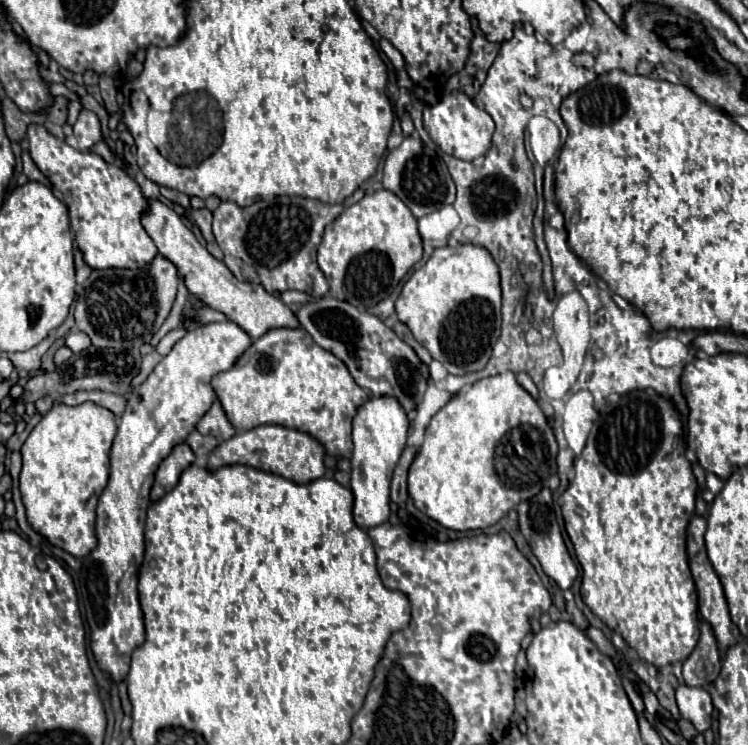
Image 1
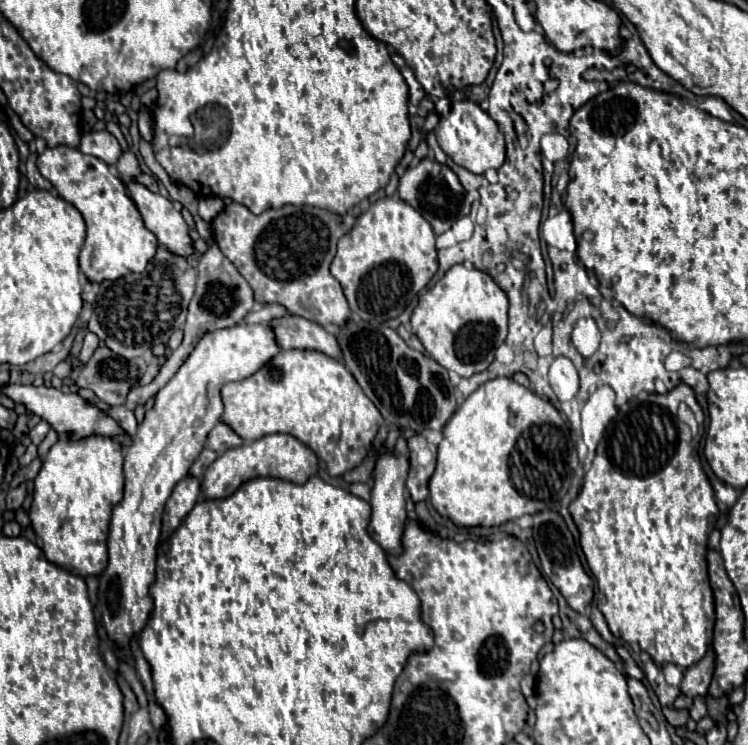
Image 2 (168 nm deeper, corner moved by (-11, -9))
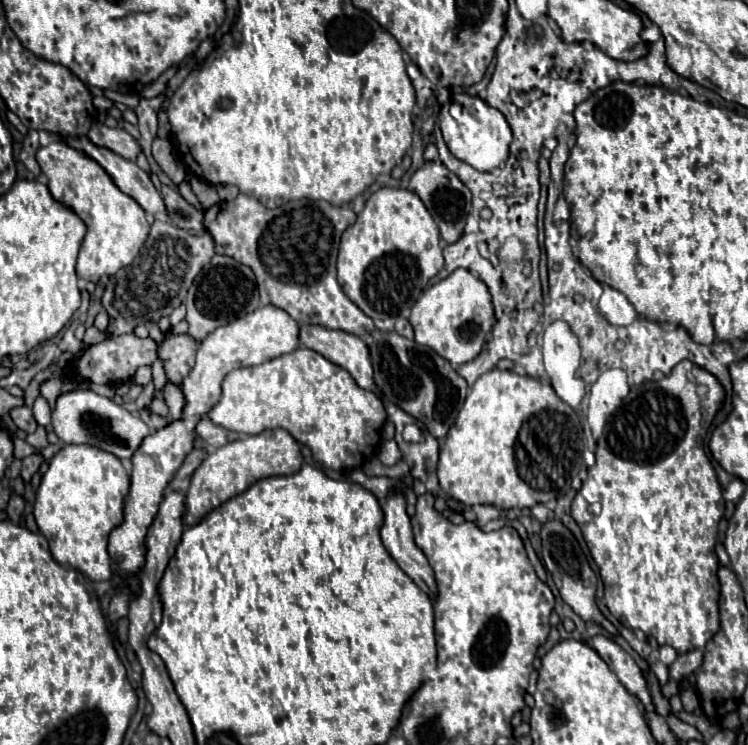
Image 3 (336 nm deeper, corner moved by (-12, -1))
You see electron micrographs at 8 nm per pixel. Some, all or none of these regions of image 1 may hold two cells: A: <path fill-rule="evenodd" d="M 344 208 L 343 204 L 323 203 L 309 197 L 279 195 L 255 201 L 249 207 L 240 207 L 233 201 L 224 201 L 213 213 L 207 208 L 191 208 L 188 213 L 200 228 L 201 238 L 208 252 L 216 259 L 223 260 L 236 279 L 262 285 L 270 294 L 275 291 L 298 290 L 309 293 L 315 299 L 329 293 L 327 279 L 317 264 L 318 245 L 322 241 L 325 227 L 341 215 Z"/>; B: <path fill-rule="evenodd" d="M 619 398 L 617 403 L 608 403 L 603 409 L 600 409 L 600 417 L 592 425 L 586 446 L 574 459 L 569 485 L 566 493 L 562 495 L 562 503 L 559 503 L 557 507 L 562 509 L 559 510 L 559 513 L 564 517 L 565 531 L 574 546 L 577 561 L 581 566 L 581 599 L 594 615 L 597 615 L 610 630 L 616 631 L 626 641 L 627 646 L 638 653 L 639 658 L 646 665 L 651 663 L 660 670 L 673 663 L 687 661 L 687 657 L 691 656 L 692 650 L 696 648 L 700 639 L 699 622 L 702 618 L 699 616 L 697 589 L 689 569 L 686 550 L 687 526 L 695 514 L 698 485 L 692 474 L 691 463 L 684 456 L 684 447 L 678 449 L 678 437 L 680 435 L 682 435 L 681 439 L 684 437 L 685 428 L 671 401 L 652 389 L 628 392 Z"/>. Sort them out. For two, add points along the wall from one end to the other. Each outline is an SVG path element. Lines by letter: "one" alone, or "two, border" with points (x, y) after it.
A: two, border (213, 213), (210, 225), (211, 231), (215, 242), (221, 250), (223, 259)
B: one

